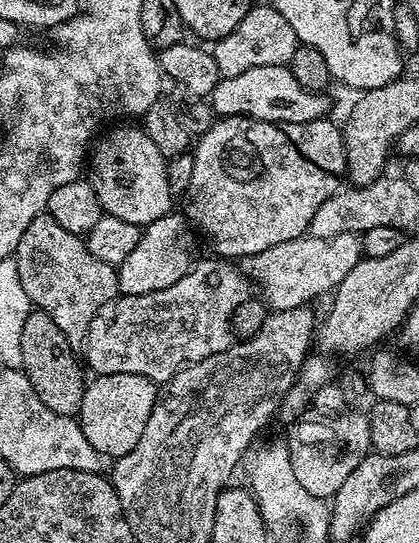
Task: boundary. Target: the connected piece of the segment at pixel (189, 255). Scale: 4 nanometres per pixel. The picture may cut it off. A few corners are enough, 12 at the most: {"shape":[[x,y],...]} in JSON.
{"shape":[[169,212],[118,269],[121,295],[154,293],[193,268],[196,230]]}

